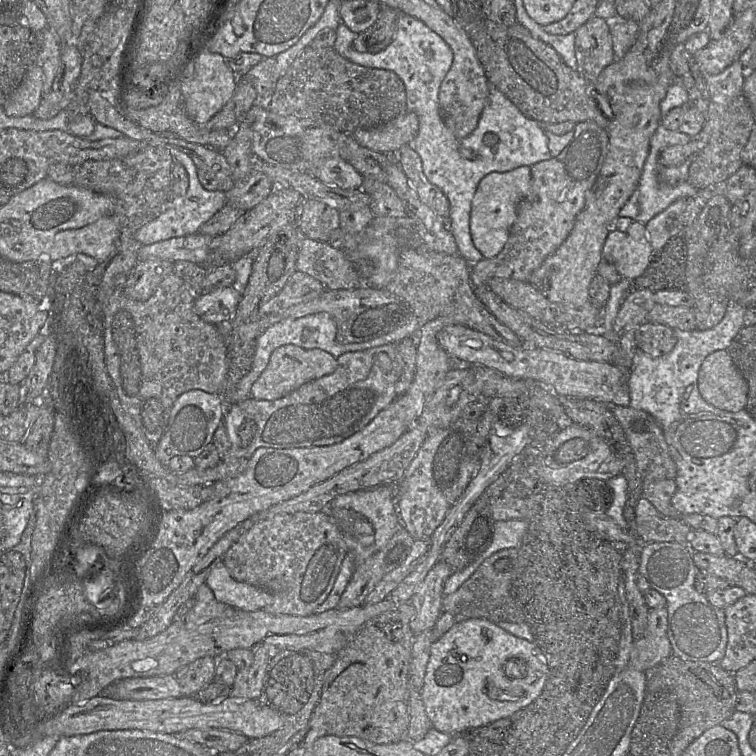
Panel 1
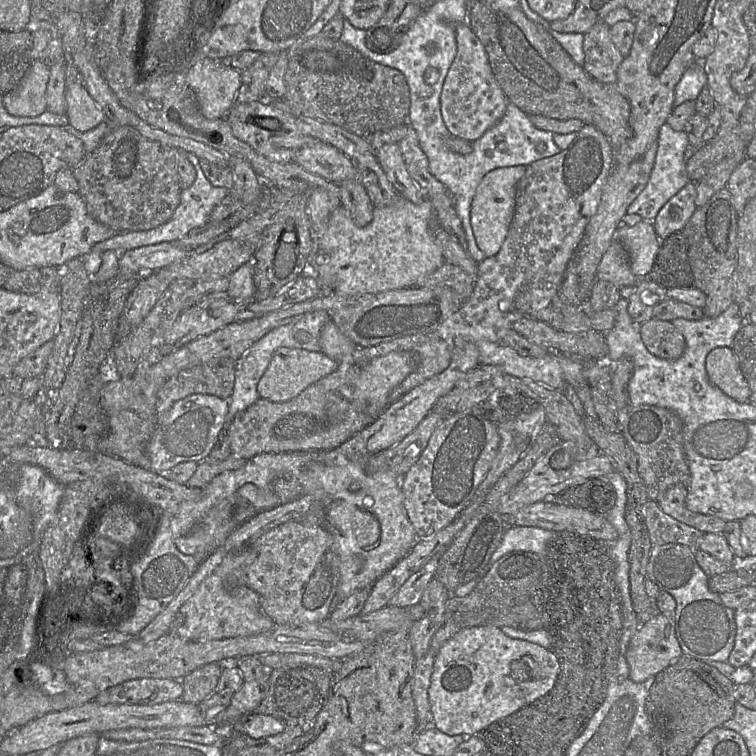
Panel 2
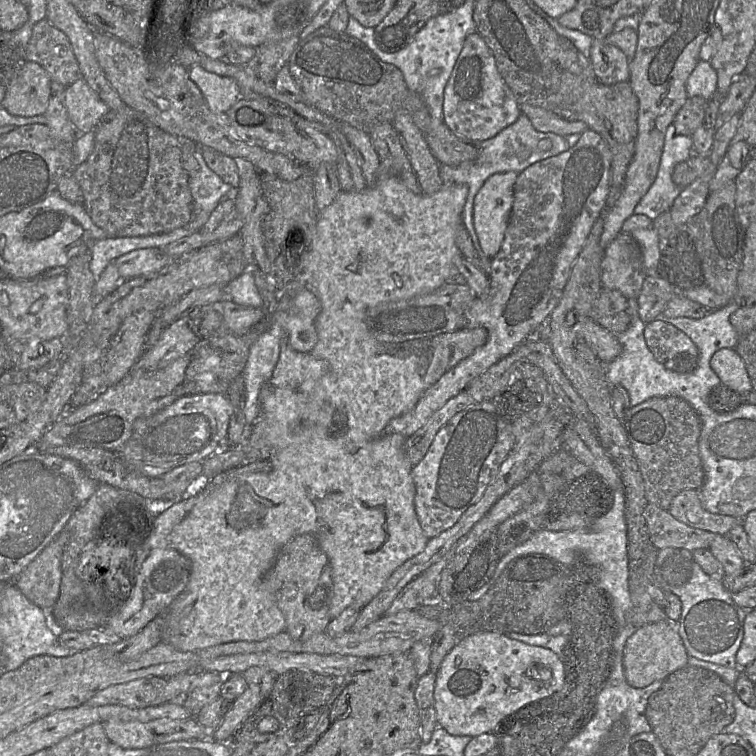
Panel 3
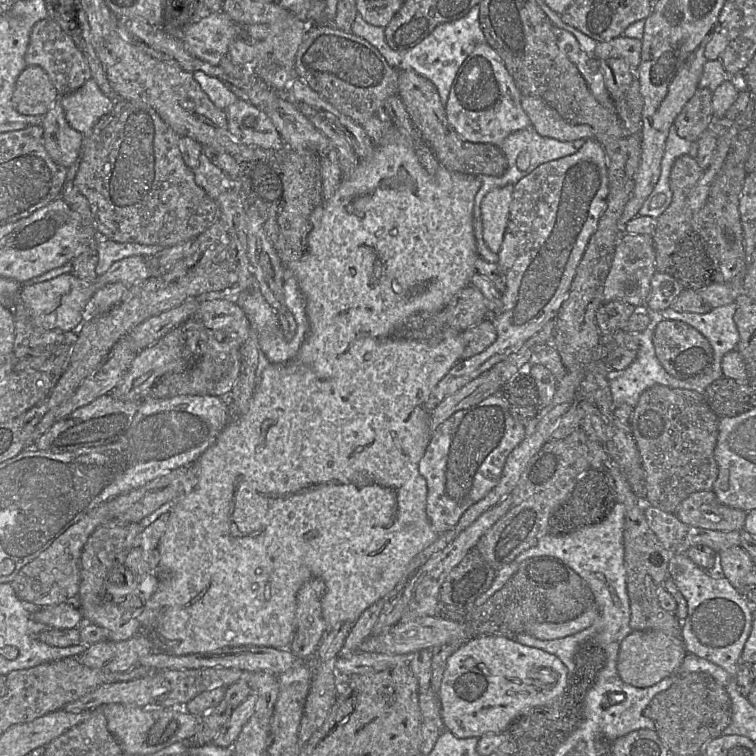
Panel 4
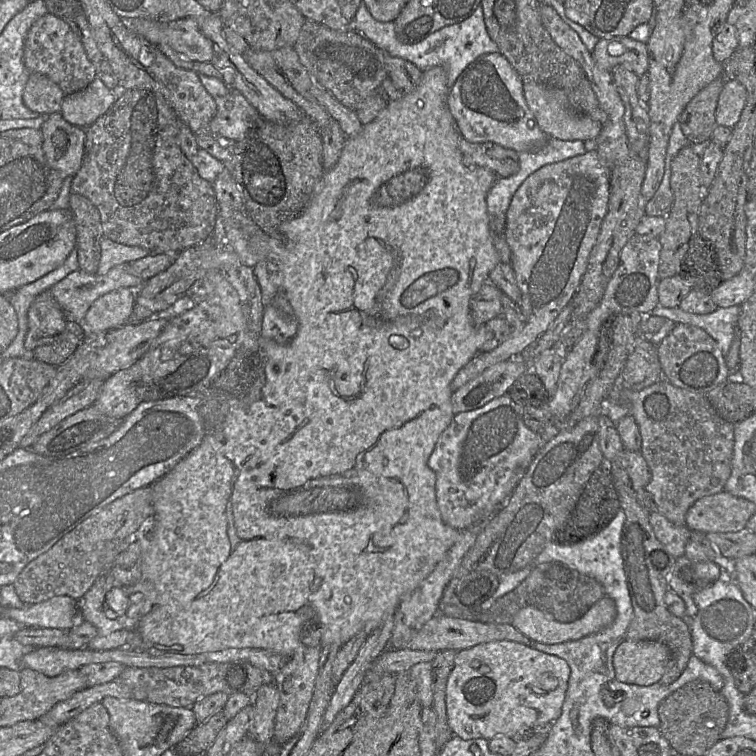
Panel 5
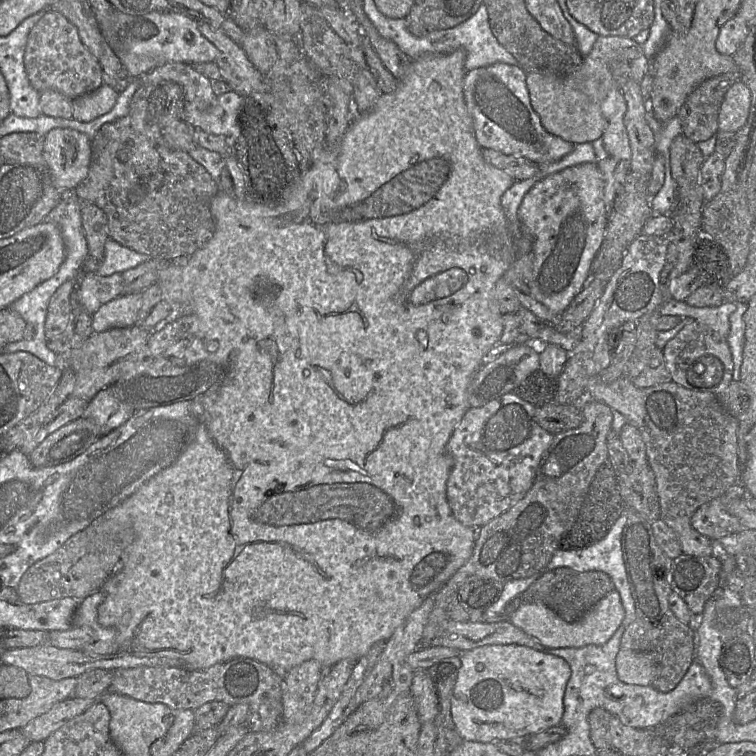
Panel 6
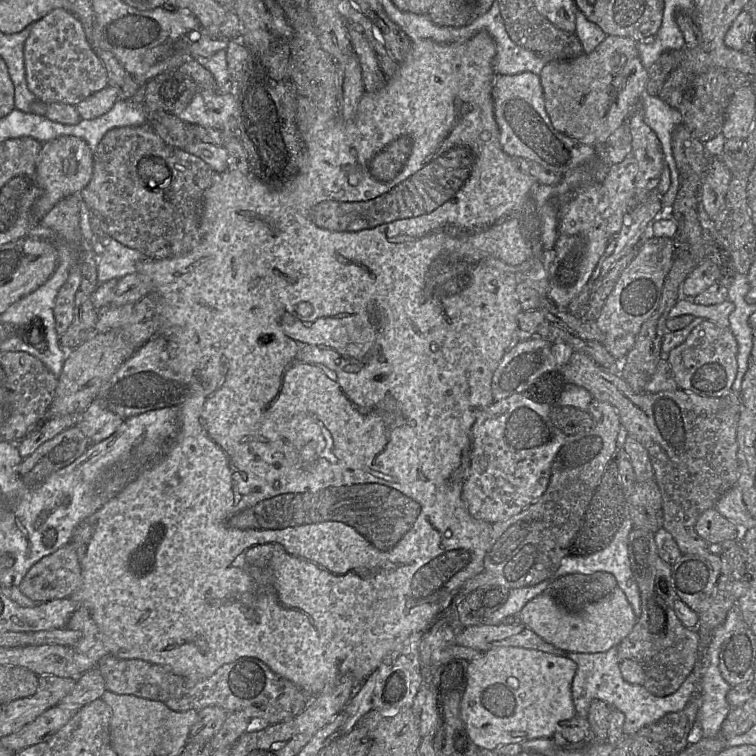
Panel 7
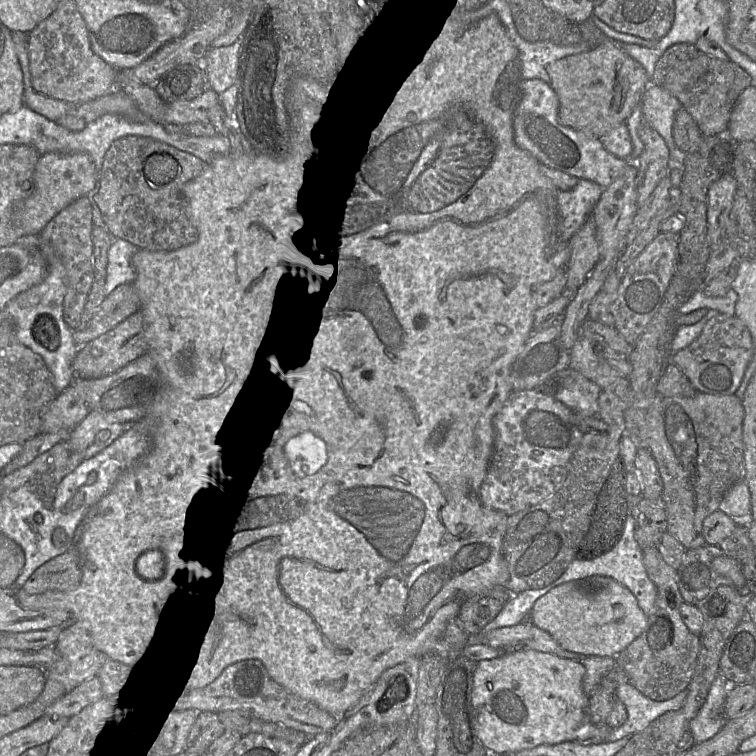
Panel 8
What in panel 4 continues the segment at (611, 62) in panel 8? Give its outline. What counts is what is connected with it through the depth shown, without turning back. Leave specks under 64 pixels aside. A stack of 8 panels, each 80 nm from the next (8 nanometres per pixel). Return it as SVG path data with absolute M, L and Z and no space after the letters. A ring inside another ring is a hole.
M621 35L608 41L598 42L594 57L599 60L623 58L632 70L636 70L641 61L641 51L641 40ZM522 97L521 106L528 115L532 127L542 137L562 142L595 138L592 128L587 124L571 124L545 101L537 97Z

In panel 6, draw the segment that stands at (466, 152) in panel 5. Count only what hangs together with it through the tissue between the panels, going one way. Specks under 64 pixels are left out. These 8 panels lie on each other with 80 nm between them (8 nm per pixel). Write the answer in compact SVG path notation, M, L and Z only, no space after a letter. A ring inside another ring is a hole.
M483 148L482 155L487 163L505 171L515 180L523 180L535 176L540 167L538 163L529 159L490 148Z

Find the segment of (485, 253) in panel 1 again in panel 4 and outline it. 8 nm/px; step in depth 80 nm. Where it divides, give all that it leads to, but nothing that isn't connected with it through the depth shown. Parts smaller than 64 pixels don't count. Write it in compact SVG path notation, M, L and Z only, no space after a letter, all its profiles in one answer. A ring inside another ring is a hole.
M514 185L489 191L481 202L483 239L494 253L501 249L507 227Z

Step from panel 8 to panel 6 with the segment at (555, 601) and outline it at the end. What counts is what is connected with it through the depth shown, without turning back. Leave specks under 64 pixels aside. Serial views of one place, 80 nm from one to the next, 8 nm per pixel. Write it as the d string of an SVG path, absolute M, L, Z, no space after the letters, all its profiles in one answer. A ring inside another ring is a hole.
M614 589L601 599L582 619L567 623L543 604L521 605L510 617L511 623L526 634L536 638L547 648L580 648L603 645L616 632L625 615L619 592Z

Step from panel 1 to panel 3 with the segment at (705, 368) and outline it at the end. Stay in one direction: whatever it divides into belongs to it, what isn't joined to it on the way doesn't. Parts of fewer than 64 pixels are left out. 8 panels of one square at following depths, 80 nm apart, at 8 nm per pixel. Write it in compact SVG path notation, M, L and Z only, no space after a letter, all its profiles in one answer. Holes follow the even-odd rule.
M735 348L717 350L711 357L710 366L721 383L730 389L740 393L753 390L745 363Z

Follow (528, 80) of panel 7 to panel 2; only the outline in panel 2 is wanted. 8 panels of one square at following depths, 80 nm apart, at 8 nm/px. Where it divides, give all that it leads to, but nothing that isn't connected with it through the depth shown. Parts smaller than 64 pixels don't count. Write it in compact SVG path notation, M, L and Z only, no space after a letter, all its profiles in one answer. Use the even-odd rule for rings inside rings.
M467 23L456 26L456 42L457 53L441 92L441 113L452 136L474 142L500 121L509 101L494 77L483 44Z

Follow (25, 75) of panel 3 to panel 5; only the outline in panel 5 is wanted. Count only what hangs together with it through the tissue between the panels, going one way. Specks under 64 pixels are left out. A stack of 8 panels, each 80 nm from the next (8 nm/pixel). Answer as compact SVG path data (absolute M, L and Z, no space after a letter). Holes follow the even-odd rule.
M30 73L23 91L23 103L40 115L61 112L65 94L50 78L41 73Z

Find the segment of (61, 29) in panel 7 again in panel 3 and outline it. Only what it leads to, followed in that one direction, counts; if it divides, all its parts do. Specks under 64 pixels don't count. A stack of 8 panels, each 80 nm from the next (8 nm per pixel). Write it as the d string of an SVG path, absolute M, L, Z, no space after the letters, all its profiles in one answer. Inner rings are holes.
M48 19L41 20L34 26L26 47L26 59L39 63L49 73L53 82L64 87L82 79L67 35Z

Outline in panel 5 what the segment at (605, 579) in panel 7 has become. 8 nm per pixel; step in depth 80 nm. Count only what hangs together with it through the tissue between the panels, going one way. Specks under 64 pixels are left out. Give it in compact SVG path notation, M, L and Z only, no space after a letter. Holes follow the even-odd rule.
M551 561L533 565L530 574L512 591L498 598L489 609L477 612L477 621L492 624L512 624L517 612L532 606L559 623L572 623L582 618L605 597L600 582L569 565Z

